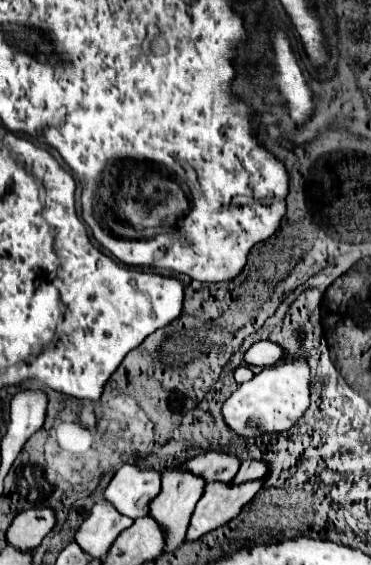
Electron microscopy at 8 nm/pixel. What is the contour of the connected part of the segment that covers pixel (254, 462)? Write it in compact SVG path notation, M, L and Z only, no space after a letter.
M248 459L242 463L238 475L232 479L234 483L244 483L244 481L252 481L252 479L262 479L268 475L268 463L258 461L258 459Z

